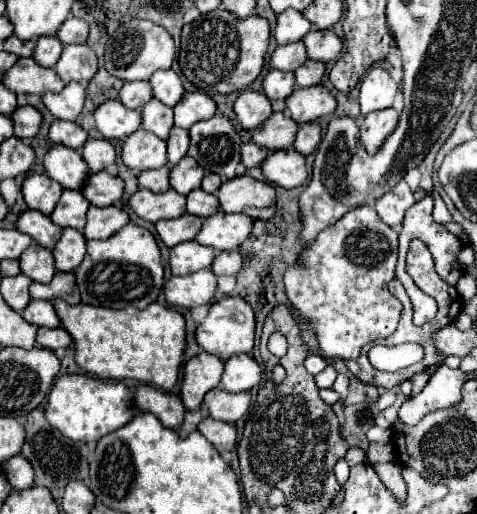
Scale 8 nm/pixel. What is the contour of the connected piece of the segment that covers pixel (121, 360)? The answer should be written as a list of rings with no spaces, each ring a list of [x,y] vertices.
[[[61,298],[53,300],[53,306],[75,342],[75,362],[87,374],[103,380],[135,378],[165,390],[175,386],[185,350],[185,318],[175,308],[153,302],[145,310],[135,310],[133,306],[113,310],[89,304],[71,306]]]

